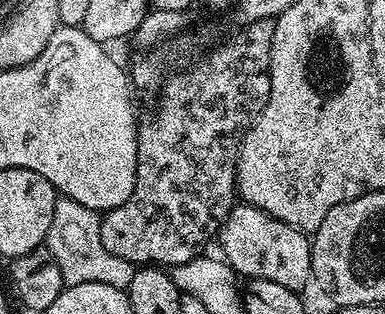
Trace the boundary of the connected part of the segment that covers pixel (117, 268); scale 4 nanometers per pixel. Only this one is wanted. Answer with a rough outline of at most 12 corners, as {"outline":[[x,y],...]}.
{"outline":[[55,199],[44,246],[65,287],[123,290],[137,265],[104,248],[97,211]]}

